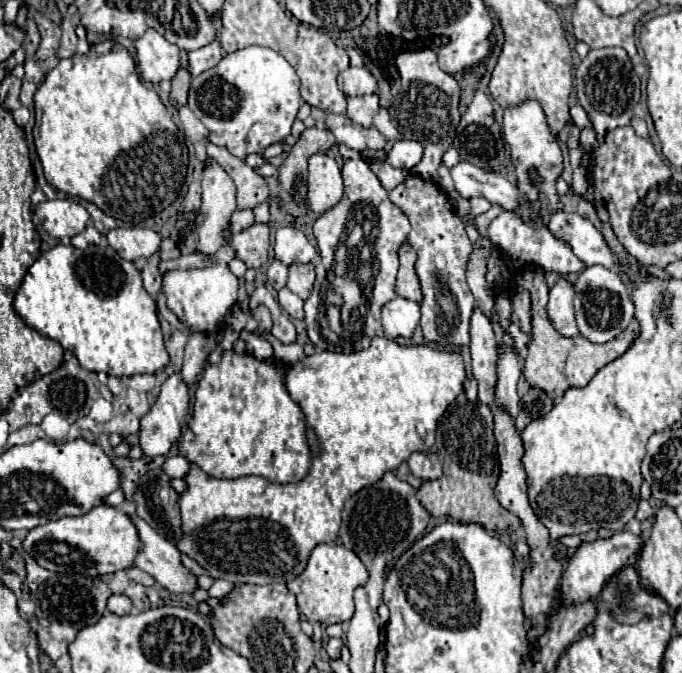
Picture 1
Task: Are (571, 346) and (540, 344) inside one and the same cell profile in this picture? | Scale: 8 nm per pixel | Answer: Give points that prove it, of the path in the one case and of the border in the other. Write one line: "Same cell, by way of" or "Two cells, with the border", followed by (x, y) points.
Same cell, by way of (555, 346)

